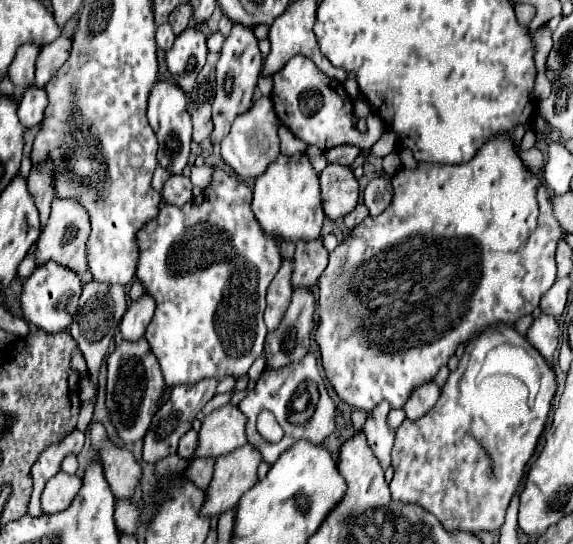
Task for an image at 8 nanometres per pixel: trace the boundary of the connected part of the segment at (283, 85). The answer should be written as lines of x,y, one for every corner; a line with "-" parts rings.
297,55
273,76
273,104
279,120
303,142
329,150
341,144
357,144
362,150
371,148
385,130
382,120
375,114
368,116
368,130
365,134
357,130
353,122
353,102
345,92
343,84
321,74
313,62

